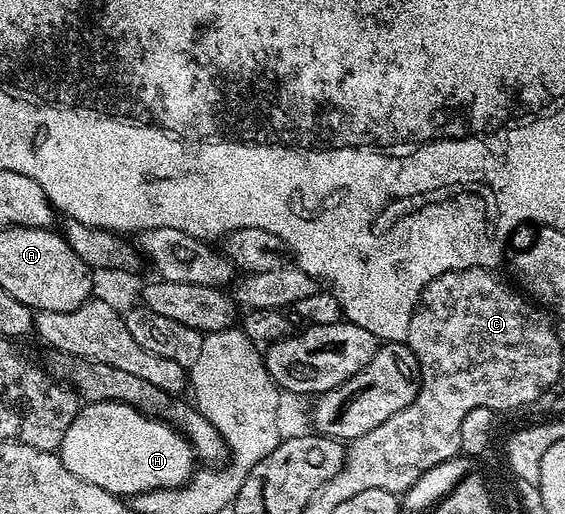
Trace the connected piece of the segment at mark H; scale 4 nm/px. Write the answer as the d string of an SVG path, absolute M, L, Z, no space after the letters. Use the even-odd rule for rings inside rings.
M123 400L109 402L87 402L80 407L77 418L65 432L57 455L65 470L109 490L109 494L120 498L134 498L143 492L152 492L158 488L179 488L191 479L197 468L197 457L187 437L178 428L171 427L157 416L148 416L140 408L135 408Z

